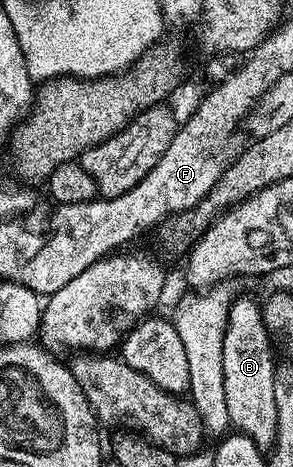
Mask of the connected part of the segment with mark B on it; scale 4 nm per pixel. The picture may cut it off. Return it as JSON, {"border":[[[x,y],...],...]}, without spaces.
{"border":[[[240,294],[232,301],[228,315],[228,327],[224,337],[224,383],[226,408],[230,417],[230,426],[238,434],[252,439],[261,449],[270,449],[277,437],[277,397],[273,394],[273,381],[277,358],[271,352],[272,332],[267,330],[263,320],[263,308],[260,300],[250,299]]]}

